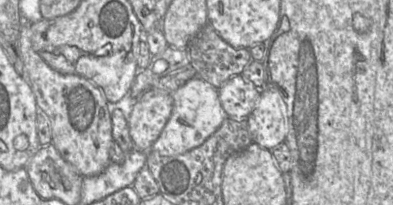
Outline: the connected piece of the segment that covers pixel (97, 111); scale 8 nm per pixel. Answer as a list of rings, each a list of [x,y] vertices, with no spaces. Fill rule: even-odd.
[[[26,22],[21,25],[19,50],[25,78],[35,95],[38,110],[47,117],[50,124],[51,144],[83,177],[103,172],[111,163],[109,151],[114,140],[111,121],[113,108],[101,89],[82,76],[65,75],[53,70],[33,50],[30,24]]]

